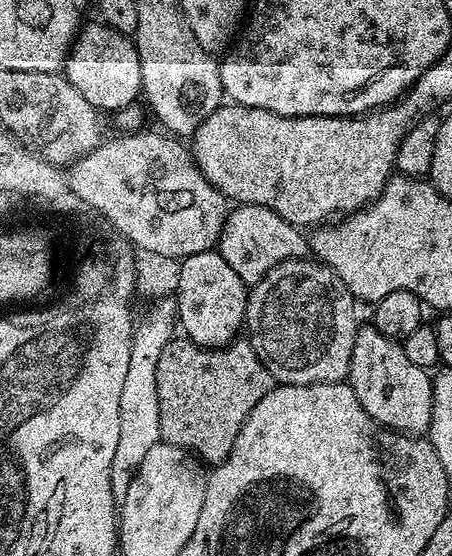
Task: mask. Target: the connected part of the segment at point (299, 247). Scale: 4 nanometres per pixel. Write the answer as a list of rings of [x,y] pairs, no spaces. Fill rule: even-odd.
[[[236,204],[228,212],[223,229],[219,233],[217,251],[241,275],[241,279],[248,287],[256,285],[272,267],[283,261],[303,259],[309,253],[309,241],[303,237],[298,228],[290,225],[277,211],[267,209],[264,205]]]

